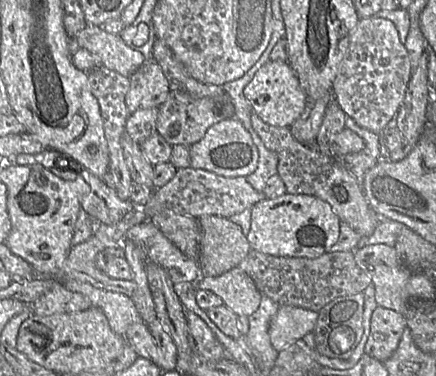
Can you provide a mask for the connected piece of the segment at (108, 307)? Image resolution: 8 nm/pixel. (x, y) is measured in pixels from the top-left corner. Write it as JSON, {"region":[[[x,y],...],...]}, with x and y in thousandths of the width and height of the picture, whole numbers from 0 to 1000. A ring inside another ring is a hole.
{"region":[[[172,742],[142,747],[161,774],[193,785],[206,801],[209,816],[229,822],[268,891],[287,896],[296,870],[321,854],[321,840],[300,803],[303,790],[241,774]]]}

